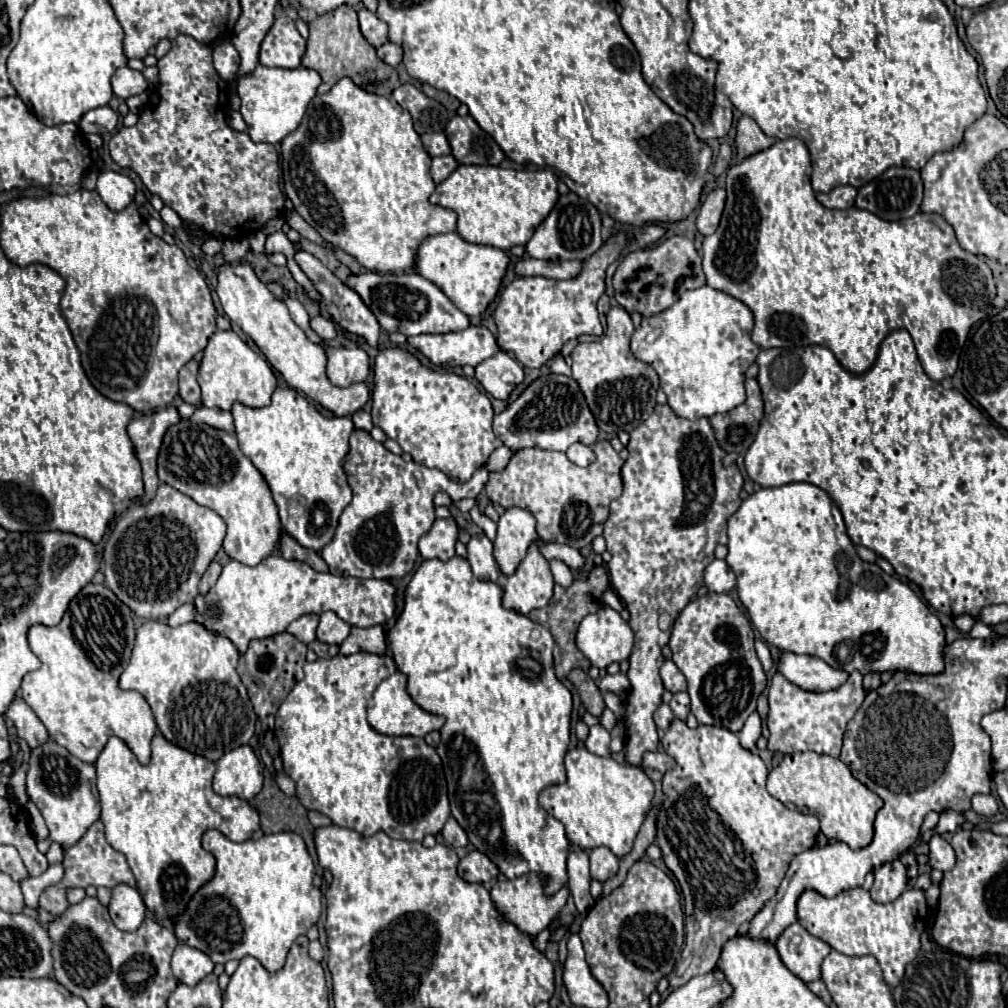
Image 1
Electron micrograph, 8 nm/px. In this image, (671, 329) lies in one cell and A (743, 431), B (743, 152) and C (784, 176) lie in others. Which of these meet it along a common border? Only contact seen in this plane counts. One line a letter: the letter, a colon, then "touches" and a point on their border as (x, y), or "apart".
A: touches (738, 405)
B: apart
C: touches (745, 305)

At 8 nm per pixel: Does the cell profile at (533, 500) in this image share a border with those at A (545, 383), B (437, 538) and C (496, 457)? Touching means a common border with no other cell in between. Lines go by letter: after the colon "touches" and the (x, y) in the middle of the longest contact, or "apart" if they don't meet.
A: touches (540, 448)
B: apart
C: touches (505, 466)

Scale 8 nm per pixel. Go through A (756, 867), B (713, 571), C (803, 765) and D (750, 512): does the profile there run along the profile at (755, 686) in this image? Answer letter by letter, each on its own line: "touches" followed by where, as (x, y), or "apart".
A: touches (719, 726)
B: touches (721, 592)
C: apart
D: touches (746, 616)

